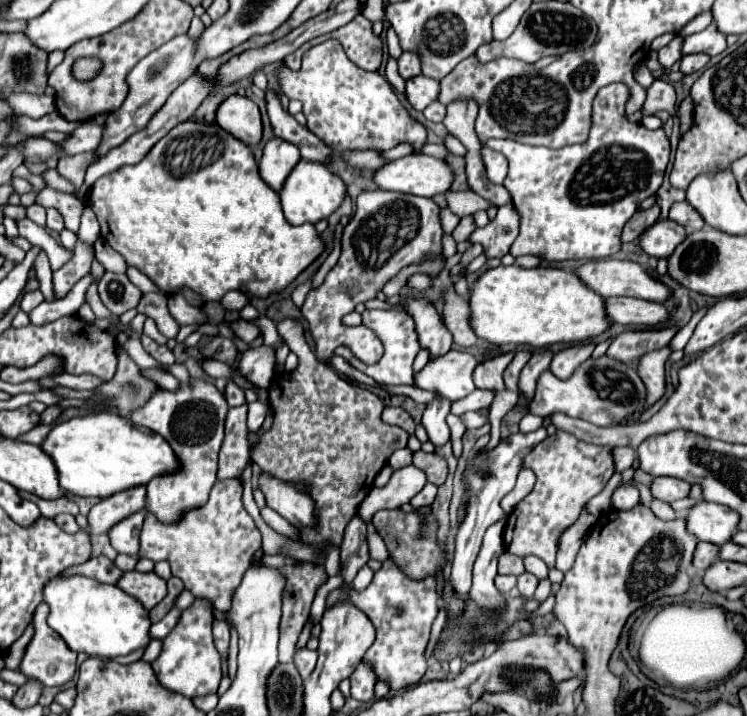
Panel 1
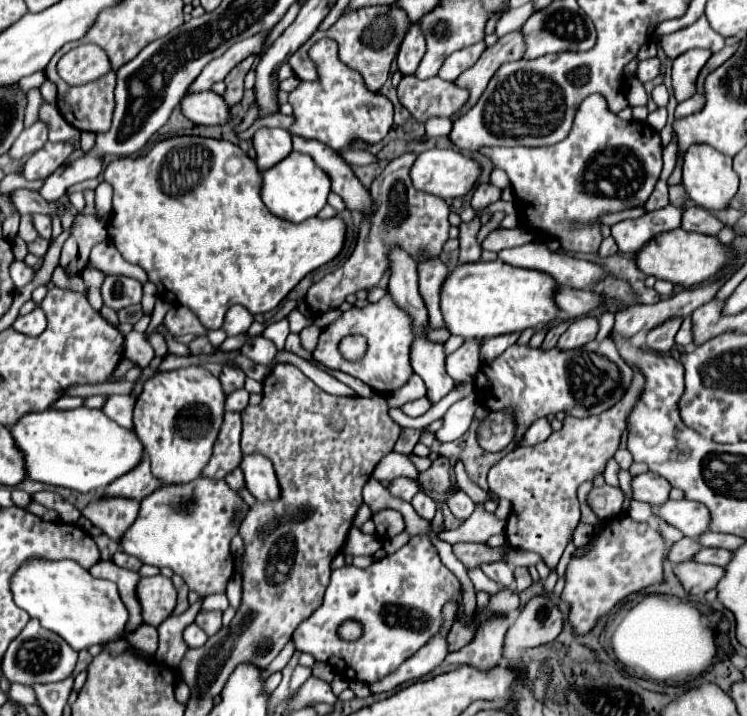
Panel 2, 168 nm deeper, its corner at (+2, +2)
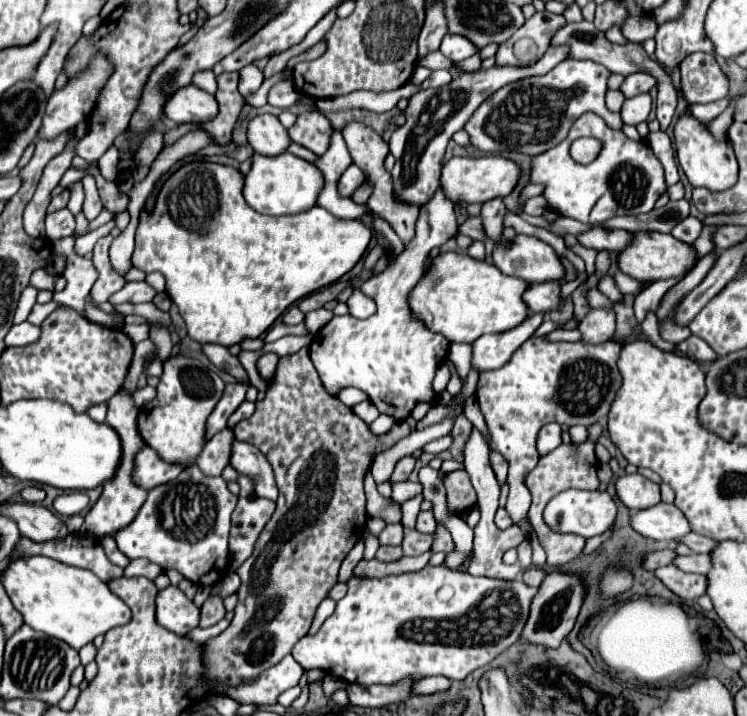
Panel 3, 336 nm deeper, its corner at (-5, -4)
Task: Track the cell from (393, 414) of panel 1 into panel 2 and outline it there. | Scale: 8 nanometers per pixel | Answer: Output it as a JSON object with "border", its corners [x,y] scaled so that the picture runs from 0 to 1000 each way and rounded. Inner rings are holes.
{"border":[[[539,596],[539,599],[537,599],[537,608],[534,608],[534,616],[531,616],[531,622],[529,622],[529,630],[548,635],[548,633],[553,630],[556,619],[561,616],[561,610],[564,610],[564,602],[561,602],[561,599]]]}

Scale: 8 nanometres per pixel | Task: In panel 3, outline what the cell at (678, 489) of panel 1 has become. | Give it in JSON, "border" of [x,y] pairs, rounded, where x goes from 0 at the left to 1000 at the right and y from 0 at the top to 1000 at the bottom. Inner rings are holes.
{"border":[[[830,663],[822,675],[827,697],[843,711],[843,714],[857,714],[865,708],[873,708],[884,703],[884,680],[859,663]]]}

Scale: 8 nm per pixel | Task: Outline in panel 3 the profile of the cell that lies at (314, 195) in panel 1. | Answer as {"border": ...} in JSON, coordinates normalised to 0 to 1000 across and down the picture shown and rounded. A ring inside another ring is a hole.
{"border":[[[386,211],[369,219],[353,219],[348,214],[340,214],[337,233],[327,244],[324,272],[332,281],[332,286],[351,300],[394,300],[423,286],[423,275],[431,264],[431,256],[434,250],[418,228],[394,219]]]}

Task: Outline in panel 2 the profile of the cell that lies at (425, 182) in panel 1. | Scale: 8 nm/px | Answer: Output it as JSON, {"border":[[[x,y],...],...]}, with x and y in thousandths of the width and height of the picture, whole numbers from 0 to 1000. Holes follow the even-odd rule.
{"border":[[[580,205],[580,208],[566,211],[564,216],[558,216],[548,244],[550,244],[553,261],[558,267],[566,267],[566,270],[574,270],[574,272],[585,272],[590,278],[606,278],[606,275],[622,272],[633,261],[633,256],[641,247],[641,230],[633,222],[617,216],[617,214],[606,211],[606,208]]]}

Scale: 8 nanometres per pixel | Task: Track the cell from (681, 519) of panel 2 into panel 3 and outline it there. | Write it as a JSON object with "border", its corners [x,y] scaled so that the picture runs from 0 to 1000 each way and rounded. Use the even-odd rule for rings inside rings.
{"border":[[[878,703],[876,708],[843,716],[843,733],[859,750],[876,756],[905,756],[924,744],[921,725],[894,703]]]}

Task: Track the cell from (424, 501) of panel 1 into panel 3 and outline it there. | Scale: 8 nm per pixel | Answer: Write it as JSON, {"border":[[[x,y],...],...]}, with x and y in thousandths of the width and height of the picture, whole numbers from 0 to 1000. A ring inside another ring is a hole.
{"border":[[[562,714],[560,725],[557,725],[557,739],[562,744],[581,744],[581,739],[584,739],[581,716],[578,714]]]}

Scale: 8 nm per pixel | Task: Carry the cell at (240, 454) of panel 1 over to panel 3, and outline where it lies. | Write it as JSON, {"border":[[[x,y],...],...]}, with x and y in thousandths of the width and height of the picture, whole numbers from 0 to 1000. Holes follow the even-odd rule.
{"border":[[[300,599],[289,605],[273,624],[273,633],[268,633],[268,641],[262,649],[276,661],[276,663],[295,663],[297,655],[308,644],[308,624],[311,624],[313,605],[311,599]]]}

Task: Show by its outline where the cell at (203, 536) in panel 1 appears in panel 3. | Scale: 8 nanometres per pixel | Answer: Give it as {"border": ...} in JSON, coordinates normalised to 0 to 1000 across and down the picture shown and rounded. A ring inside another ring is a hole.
{"border":[[[262,649],[249,652],[230,675],[220,675],[198,686],[198,697],[187,708],[182,725],[161,739],[153,747],[158,767],[171,781],[195,778],[203,786],[214,789],[220,797],[236,795],[246,803],[246,809],[262,817],[286,817],[305,795],[305,742],[308,742],[308,719],[316,708],[316,691],[311,691],[297,666],[273,663]]]}

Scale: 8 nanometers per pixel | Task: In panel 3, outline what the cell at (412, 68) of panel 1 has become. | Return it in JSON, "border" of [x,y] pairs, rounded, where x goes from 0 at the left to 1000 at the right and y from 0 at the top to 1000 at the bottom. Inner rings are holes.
{"border":[[[584,1],[570,13],[570,32],[560,54],[560,80],[568,80],[570,74],[584,71],[597,46],[600,46],[600,32],[597,32],[594,10],[592,10],[592,1]]]}

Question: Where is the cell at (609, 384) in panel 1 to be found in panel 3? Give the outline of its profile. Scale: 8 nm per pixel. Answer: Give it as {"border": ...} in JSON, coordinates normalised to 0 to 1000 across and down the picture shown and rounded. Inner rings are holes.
{"border":[[[712,471],[688,493],[677,510],[643,521],[637,538],[637,560],[651,588],[656,627],[667,630],[683,649],[683,691],[677,714],[688,730],[704,722],[710,708],[710,689],[701,677],[701,669],[720,647],[720,602],[739,588],[758,596],[790,596],[793,591],[809,585],[833,532],[825,513],[830,487],[833,485],[819,476],[803,482],[782,482]]]}

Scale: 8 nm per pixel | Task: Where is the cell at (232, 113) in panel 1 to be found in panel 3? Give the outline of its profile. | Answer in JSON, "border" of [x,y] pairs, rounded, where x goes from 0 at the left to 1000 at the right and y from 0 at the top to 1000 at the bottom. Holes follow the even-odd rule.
{"border":[[[254,119],[244,122],[220,147],[220,161],[233,172],[276,172],[289,163],[292,144],[286,133]]]}

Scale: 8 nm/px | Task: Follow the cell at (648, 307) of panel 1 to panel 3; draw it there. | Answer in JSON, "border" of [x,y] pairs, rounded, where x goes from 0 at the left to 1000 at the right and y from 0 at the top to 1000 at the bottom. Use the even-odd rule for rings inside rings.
{"border":[[[712,395],[701,406],[699,418],[712,437],[736,437],[752,426],[750,418],[750,395]]]}

